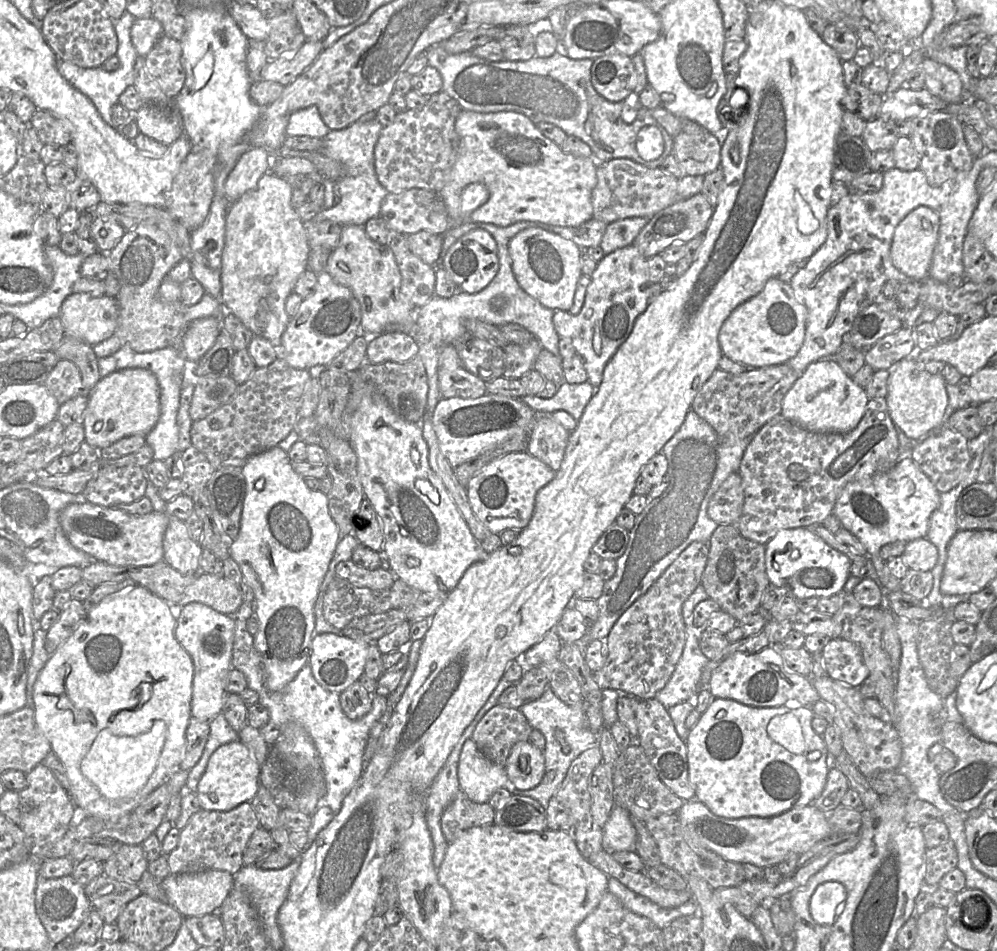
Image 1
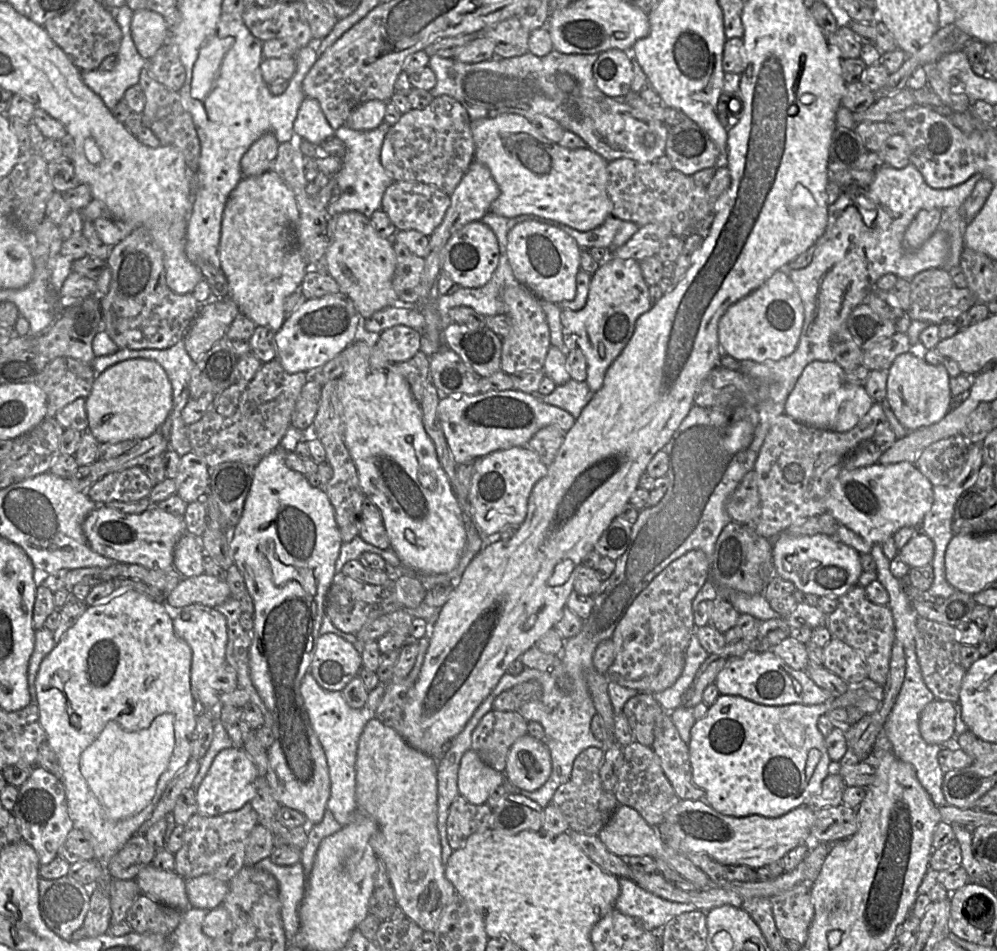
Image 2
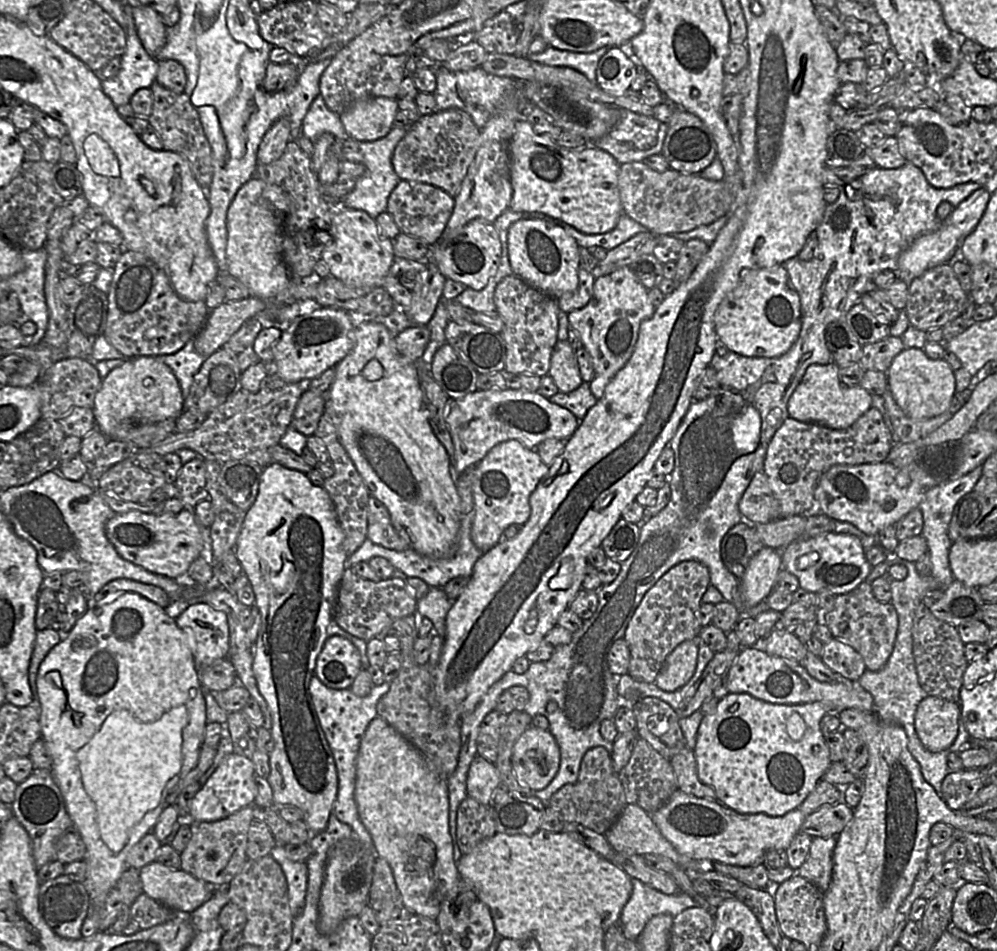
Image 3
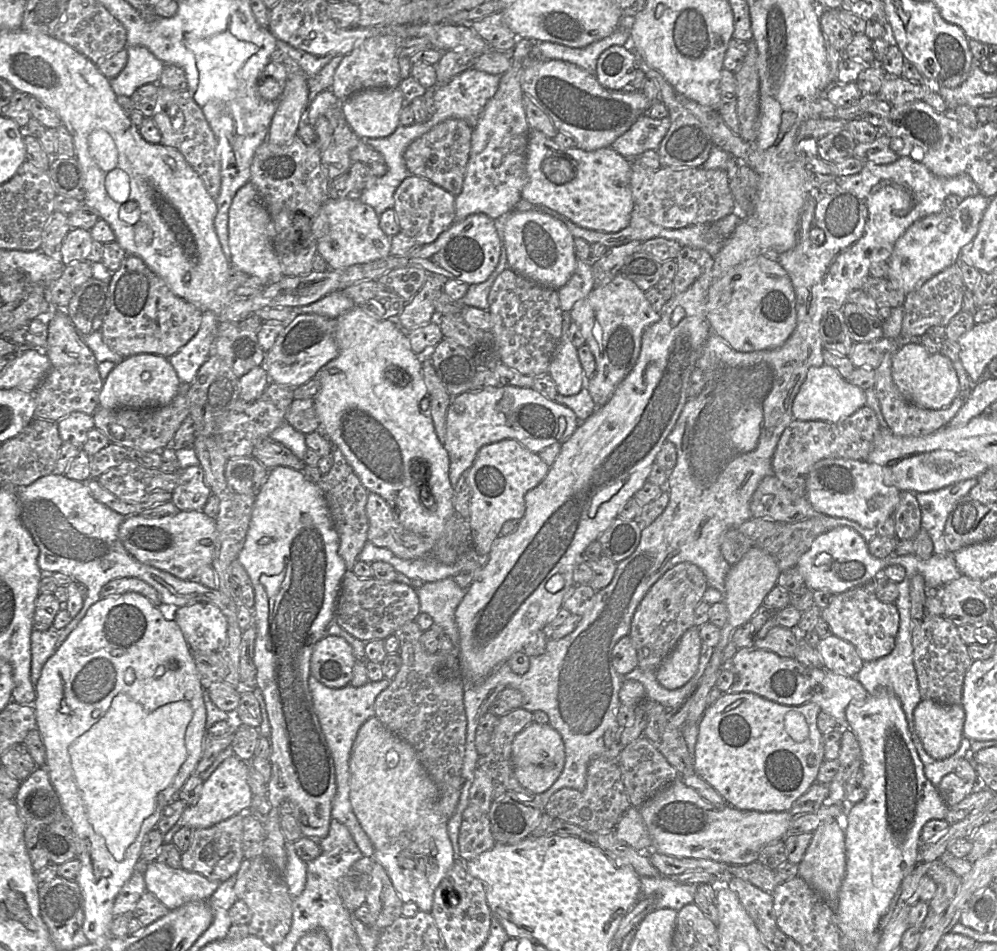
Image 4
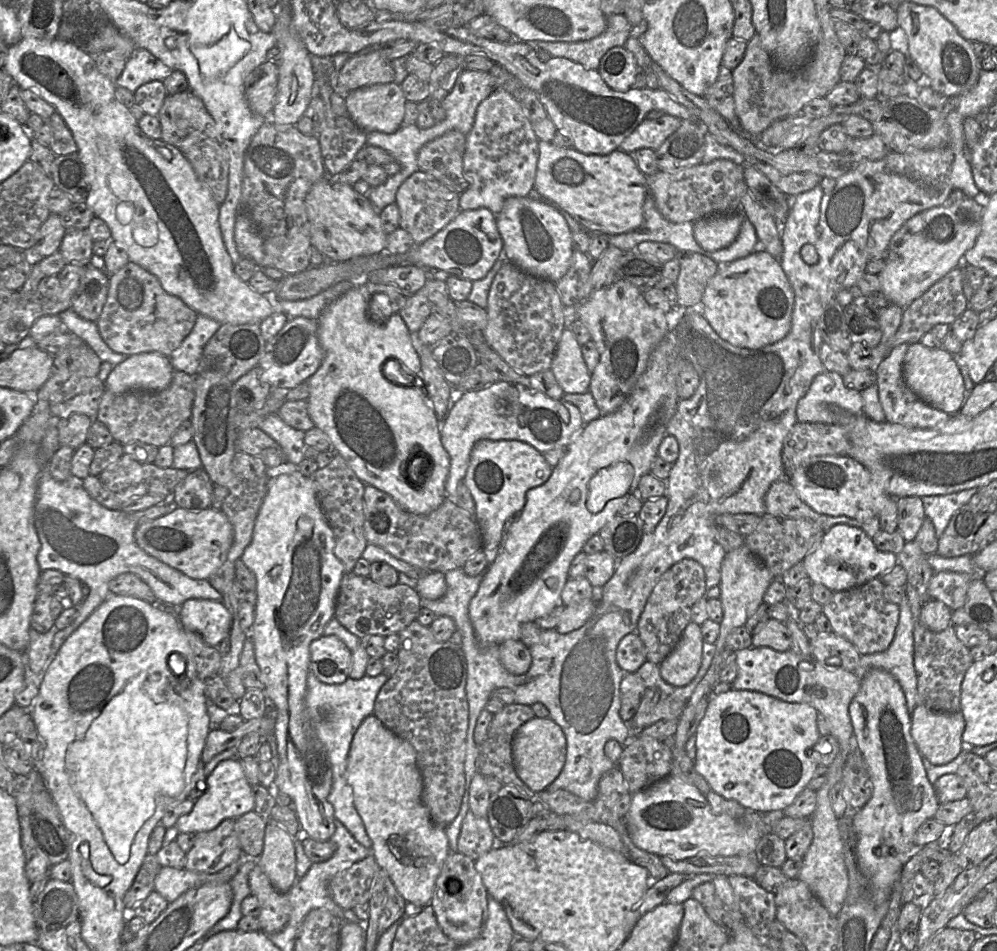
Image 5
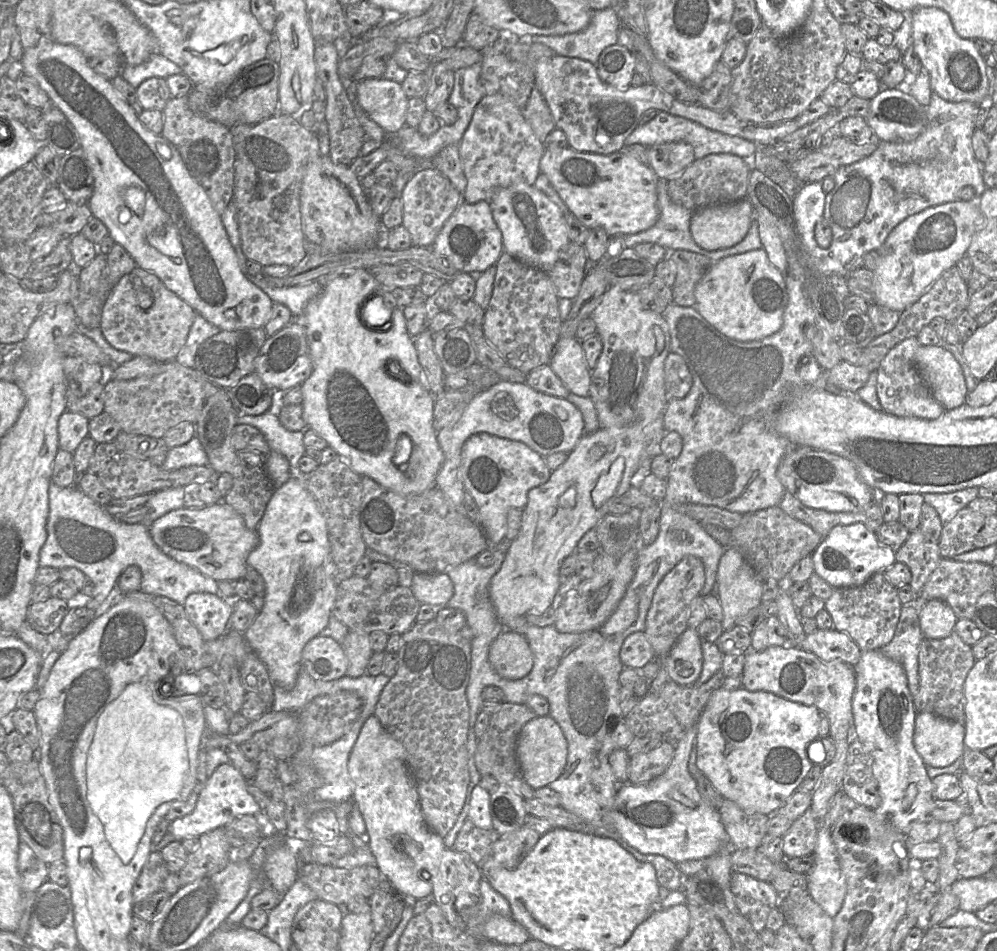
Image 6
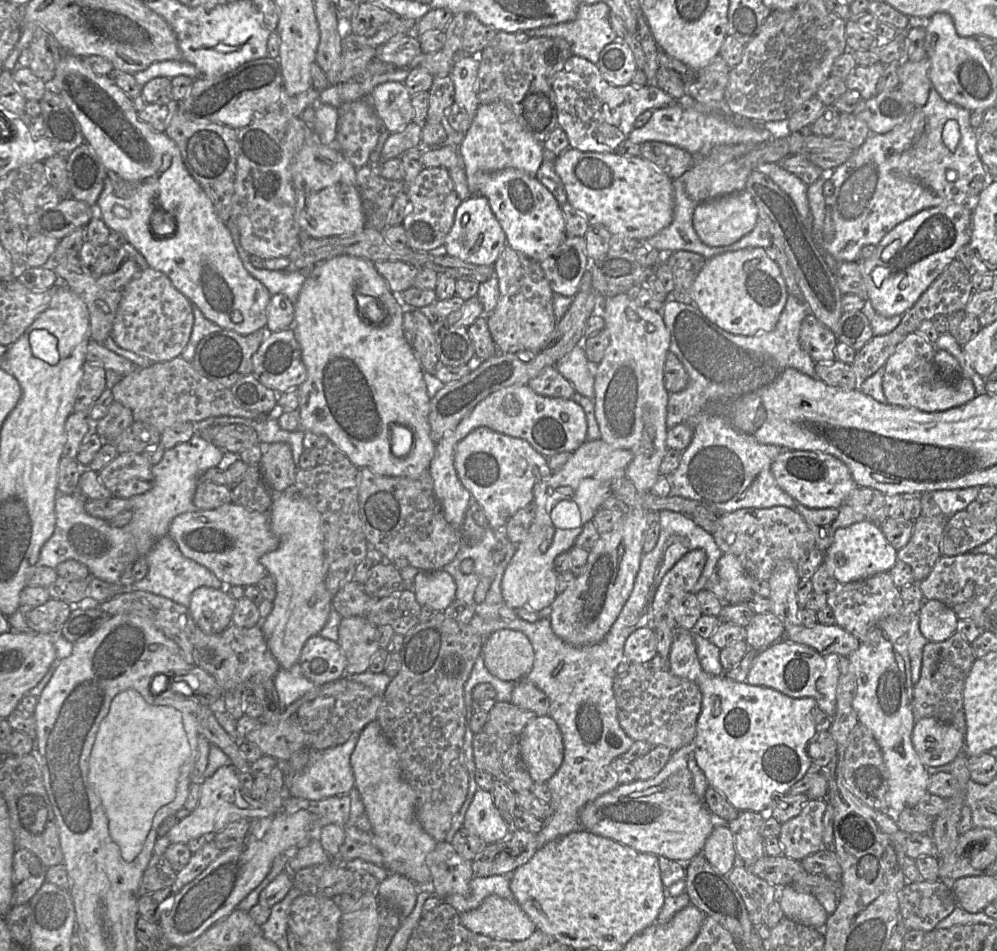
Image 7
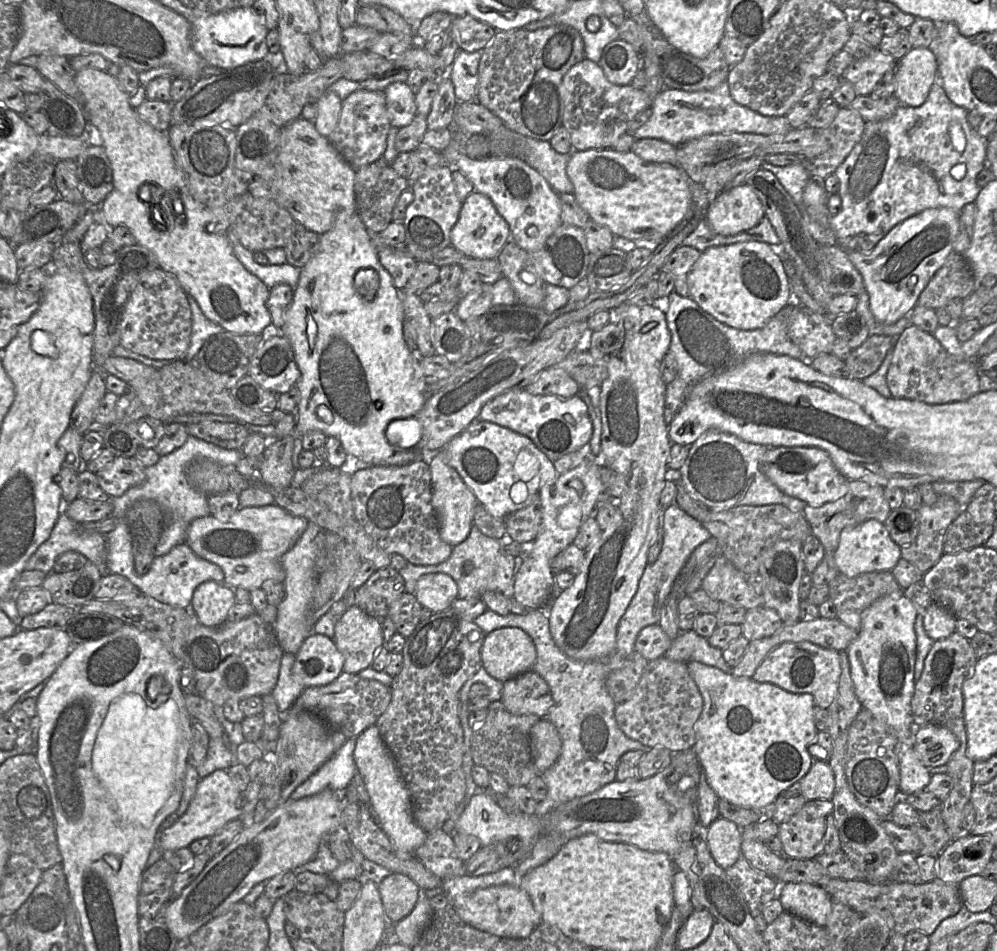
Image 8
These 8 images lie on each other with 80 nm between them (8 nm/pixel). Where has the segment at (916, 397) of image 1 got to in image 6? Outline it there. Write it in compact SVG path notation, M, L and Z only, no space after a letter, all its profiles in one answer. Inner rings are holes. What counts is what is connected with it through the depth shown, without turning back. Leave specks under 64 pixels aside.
M941 345L920 346L915 364L933 398L945 411L966 403L967 386L955 357Z

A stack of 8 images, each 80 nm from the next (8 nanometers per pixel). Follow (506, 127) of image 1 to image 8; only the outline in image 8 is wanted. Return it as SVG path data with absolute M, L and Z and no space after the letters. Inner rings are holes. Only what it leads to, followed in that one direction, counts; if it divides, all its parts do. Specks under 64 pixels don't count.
M590 149L587 151L573 151L570 154L567 163L566 172L574 186L573 195L578 204L587 212L590 219L596 223L610 229L614 236L620 236L629 240L648 240L648 241L662 241L669 235L686 217L692 202L692 194L690 189L690 178L686 172L678 165L658 164L654 162L647 162L636 155L634 152L616 152L612 149Z

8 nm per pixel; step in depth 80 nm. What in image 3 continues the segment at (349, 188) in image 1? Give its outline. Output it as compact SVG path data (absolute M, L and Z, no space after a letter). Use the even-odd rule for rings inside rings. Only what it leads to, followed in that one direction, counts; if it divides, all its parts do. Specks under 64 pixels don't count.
M392 125L388 133L374 141L358 141L358 146L363 154L365 173L359 177L354 189L348 193L340 202L347 208L363 210L372 218L376 218L387 209L389 195L400 181L392 165L392 155L399 141L406 135L408 127L397 127Z

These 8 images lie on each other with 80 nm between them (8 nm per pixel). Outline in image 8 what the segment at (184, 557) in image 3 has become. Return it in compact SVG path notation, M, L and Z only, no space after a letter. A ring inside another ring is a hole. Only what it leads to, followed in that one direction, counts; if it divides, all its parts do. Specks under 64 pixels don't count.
M279 505L240 507L228 520L220 521L212 514L194 519L186 533L185 543L201 558L217 564L225 574L224 583L231 588L245 588L249 591L261 588L266 580L283 583L285 571L280 559L298 541L308 525L308 520L295 516Z

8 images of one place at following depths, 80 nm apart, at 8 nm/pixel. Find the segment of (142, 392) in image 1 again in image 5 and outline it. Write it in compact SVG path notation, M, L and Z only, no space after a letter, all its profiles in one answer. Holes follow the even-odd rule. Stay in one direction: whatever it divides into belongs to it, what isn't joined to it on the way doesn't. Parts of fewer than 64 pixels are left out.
M158 352L134 354L113 367L104 386L114 394L134 390L158 392L169 386L173 372L167 356Z

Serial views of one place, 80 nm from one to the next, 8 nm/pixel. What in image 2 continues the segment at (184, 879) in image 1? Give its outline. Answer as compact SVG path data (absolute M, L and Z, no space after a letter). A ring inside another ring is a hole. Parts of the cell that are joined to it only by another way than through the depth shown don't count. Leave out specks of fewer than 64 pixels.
M209 874L185 879L185 888L190 906L207 910L220 906L229 891L228 883Z

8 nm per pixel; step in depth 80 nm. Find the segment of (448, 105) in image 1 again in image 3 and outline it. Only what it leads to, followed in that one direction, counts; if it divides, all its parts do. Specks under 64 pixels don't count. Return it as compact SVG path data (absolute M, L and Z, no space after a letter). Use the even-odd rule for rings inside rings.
M451 108L421 115L410 123L406 135L395 147L392 155L393 168L400 180L433 185L454 198L475 157L479 135L480 129L463 110Z

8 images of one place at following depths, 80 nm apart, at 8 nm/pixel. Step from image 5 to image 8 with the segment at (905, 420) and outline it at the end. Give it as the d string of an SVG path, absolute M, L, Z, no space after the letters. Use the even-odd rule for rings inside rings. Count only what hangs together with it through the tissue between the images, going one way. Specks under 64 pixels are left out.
M912 324L896 341L886 381L893 398L933 405L966 401L981 392L979 368L974 360L951 355L932 334Z

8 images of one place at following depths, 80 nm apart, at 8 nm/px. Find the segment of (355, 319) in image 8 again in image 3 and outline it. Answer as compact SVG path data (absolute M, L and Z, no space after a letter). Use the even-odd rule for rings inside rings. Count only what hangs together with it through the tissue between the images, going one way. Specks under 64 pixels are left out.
M354 320L354 347L335 366L335 378L326 394L325 411L332 419L337 430L338 438L347 454L352 460L357 472L362 477L371 496L381 501L389 511L391 523L399 535L409 543L409 548L433 558L441 558L451 553L460 529L462 516L460 513L460 500L456 486L450 475L450 459L442 444L435 436L429 423L429 411L426 398L420 384L418 370L415 362L407 360L396 348L395 340L387 327L381 323L365 320Z

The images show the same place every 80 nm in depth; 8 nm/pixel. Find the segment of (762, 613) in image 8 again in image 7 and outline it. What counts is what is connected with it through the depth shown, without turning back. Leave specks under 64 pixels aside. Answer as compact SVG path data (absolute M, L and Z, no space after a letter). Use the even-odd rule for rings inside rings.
M772 612L755 614L745 629L746 642L754 651L762 651L786 635L782 622Z

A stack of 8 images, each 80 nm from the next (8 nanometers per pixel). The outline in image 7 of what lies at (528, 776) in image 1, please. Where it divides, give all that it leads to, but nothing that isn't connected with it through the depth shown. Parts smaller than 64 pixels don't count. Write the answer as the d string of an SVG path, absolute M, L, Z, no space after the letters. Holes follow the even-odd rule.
M537 716L527 723L520 736L520 754L534 783L546 783L557 772L564 758L564 743L551 716Z

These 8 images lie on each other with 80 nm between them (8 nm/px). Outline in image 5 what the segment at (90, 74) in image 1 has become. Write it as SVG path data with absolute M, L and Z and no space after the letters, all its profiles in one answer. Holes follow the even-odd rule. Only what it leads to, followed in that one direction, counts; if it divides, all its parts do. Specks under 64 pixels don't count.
M136 47L127 59L123 72L114 82L116 86L134 93L141 85L153 80L163 81L172 72L173 69L151 52Z

